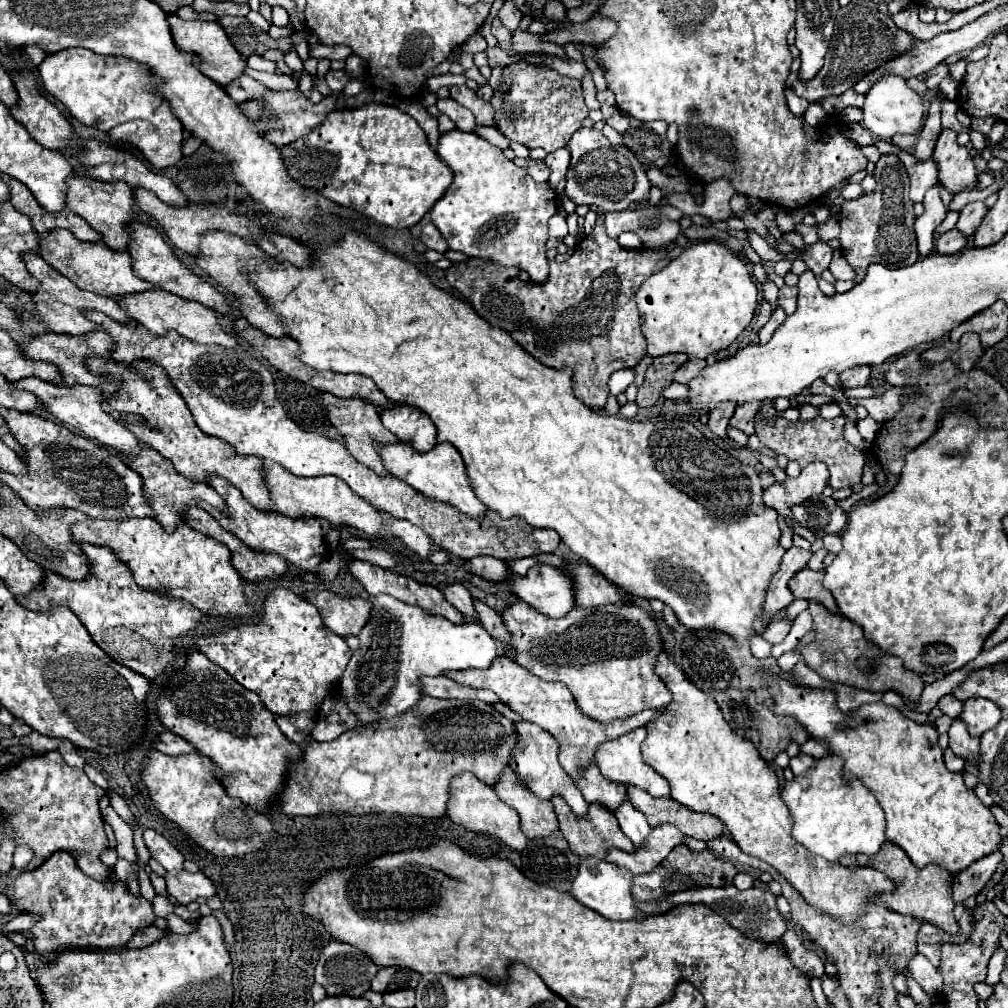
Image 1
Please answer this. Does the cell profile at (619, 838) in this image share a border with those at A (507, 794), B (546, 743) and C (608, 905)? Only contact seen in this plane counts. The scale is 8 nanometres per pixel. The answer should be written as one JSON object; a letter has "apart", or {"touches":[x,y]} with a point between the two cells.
{"A":{"touches":[555,814]},"B":{"touches":[571,808]},"C":{"touches":[593,857]}}

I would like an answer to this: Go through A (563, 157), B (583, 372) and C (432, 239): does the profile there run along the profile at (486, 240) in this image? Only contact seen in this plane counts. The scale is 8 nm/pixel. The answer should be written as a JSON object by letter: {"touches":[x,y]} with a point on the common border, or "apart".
{"A":{"touches":[553,189]},"B":{"touches":[493,262]},"C":{"touches":[440,233]}}

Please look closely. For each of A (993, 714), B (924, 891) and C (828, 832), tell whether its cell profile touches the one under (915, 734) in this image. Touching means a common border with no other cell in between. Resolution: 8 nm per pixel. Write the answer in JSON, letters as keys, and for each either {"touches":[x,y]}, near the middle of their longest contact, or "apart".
{"A":"apart","B":{"touches":[915,864]},"C":{"touches":[864,787]}}

